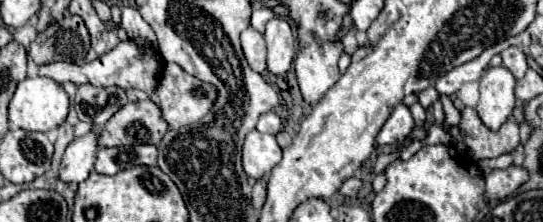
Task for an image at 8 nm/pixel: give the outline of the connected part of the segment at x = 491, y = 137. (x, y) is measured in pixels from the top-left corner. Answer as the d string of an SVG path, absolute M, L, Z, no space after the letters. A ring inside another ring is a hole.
M465 106L461 112L459 132L471 150L475 160L483 158L497 158L505 152L513 152L519 142L519 124L515 120L507 120L497 132L485 128L481 118L477 116L475 108Z

